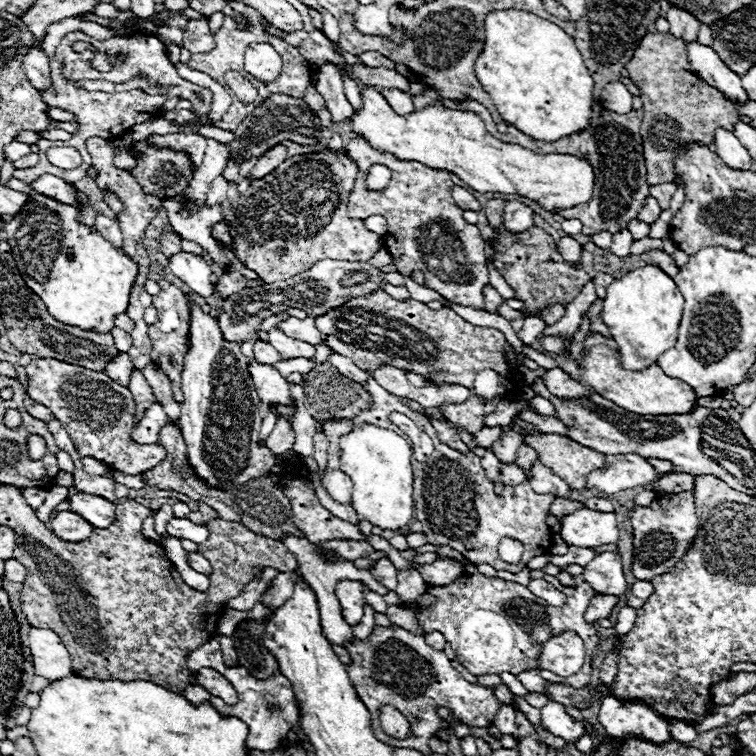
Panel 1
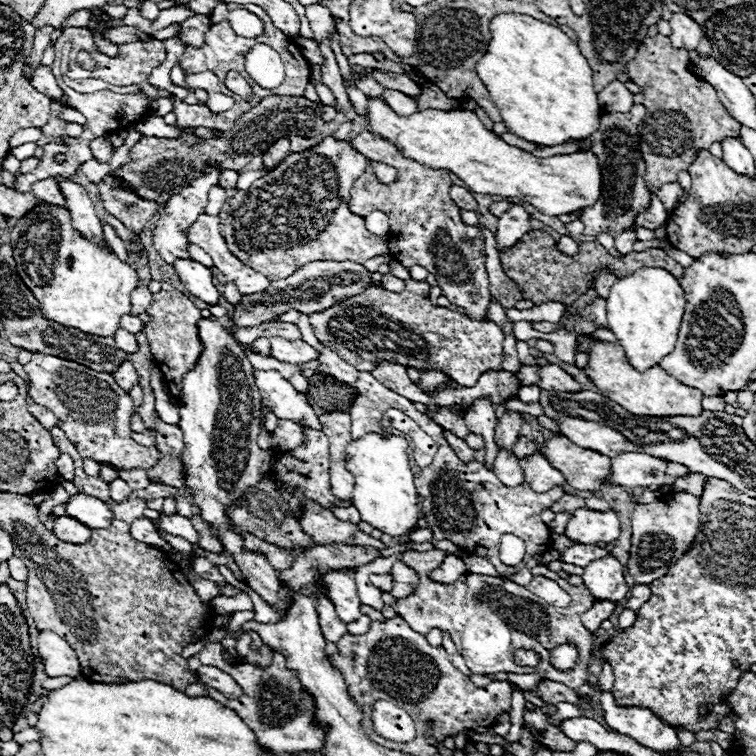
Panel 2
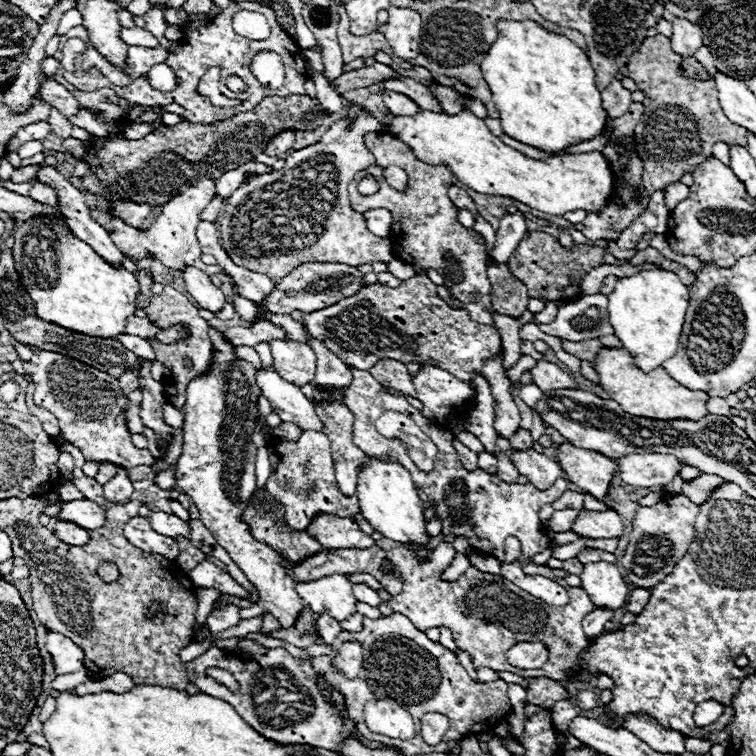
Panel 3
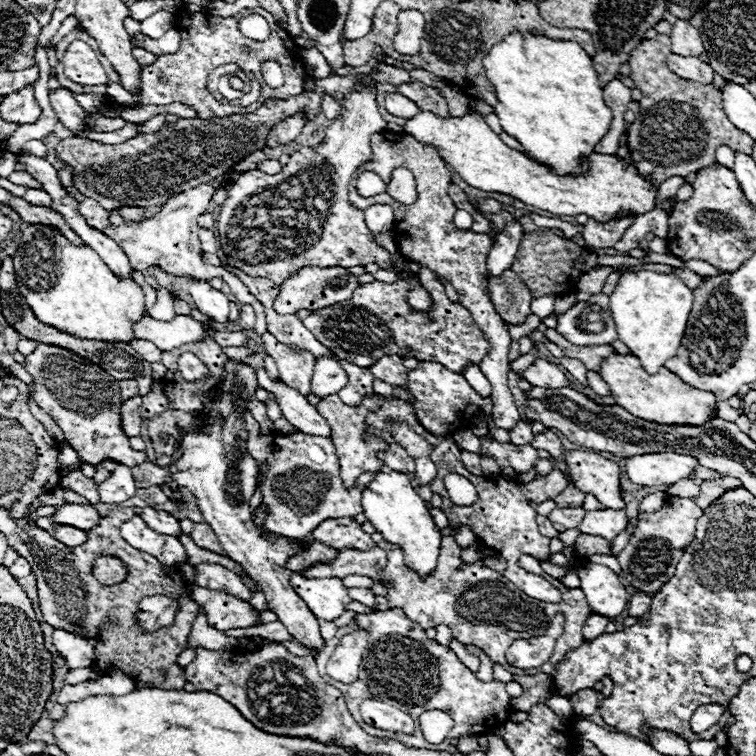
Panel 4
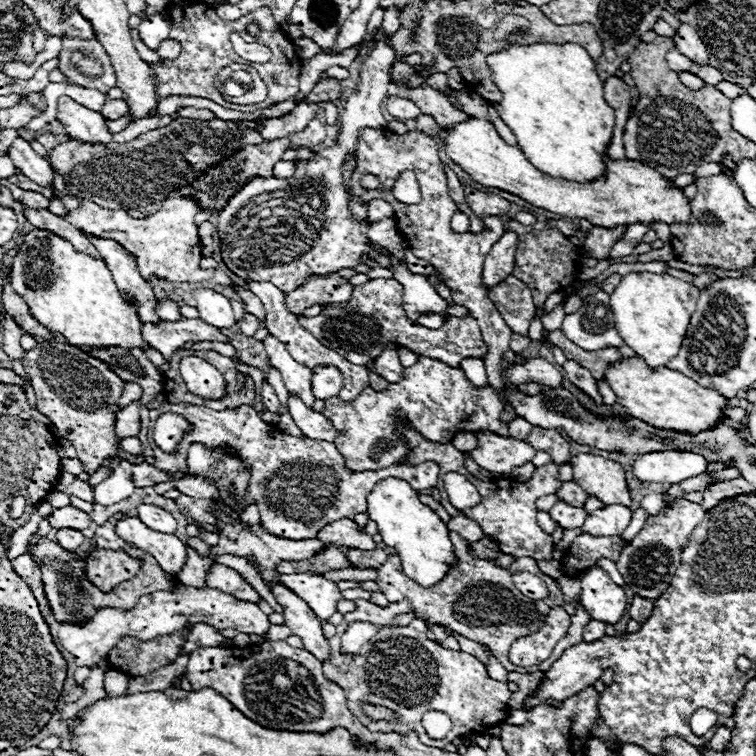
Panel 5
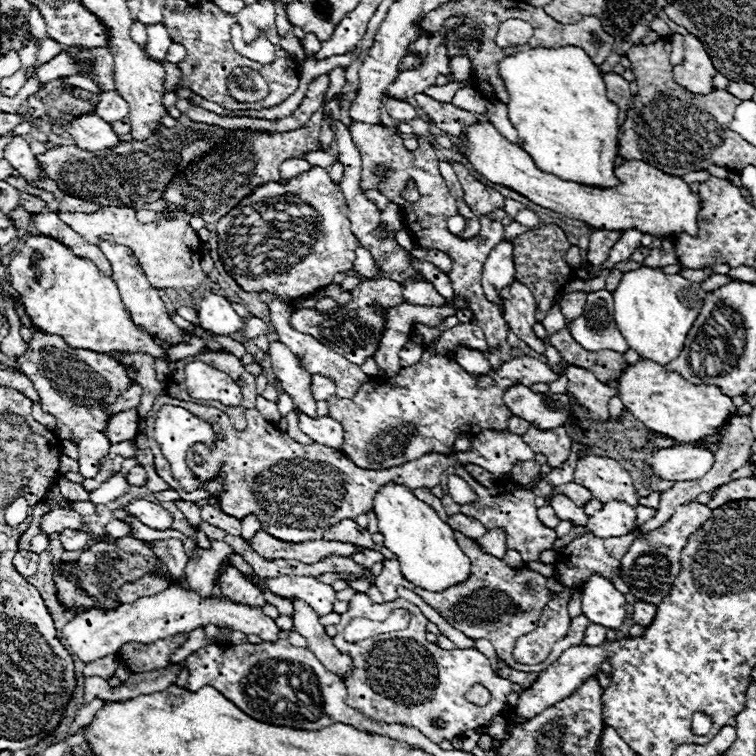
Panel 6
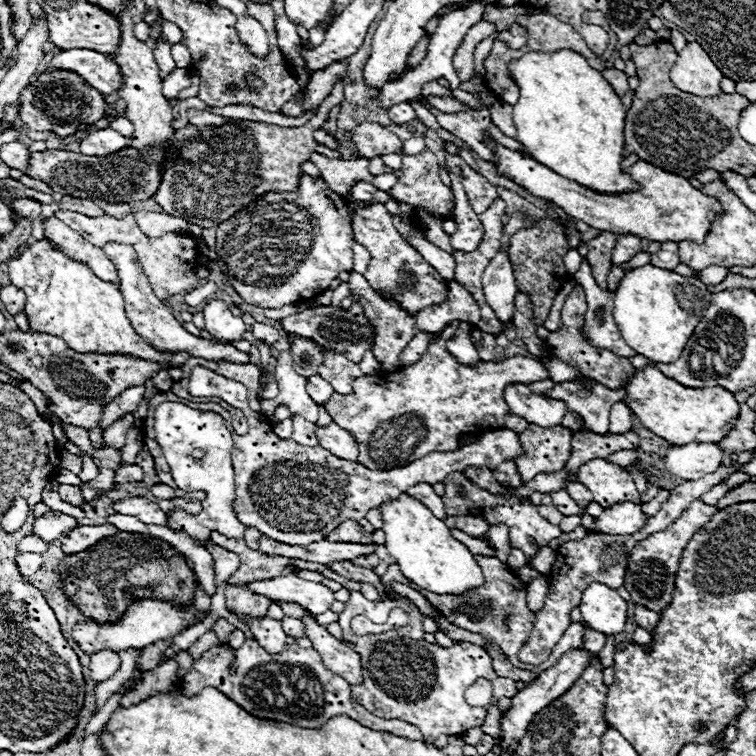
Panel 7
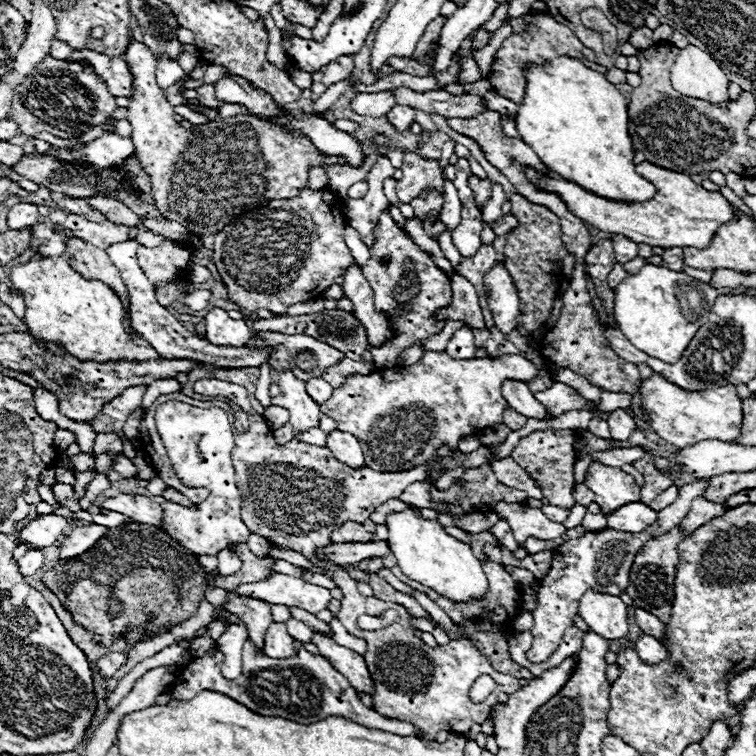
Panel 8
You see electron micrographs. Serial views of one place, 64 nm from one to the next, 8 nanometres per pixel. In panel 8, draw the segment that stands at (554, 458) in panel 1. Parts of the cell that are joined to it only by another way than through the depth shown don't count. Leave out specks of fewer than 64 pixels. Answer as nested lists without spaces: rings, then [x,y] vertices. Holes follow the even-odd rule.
[[[592,462],[588,472],[586,472],[584,484],[596,494],[594,502],[602,508],[602,514],[610,514],[628,502],[640,502],[640,488],[634,482],[634,478],[630,474],[626,474],[624,470],[614,468],[614,466],[604,466],[600,462]]]

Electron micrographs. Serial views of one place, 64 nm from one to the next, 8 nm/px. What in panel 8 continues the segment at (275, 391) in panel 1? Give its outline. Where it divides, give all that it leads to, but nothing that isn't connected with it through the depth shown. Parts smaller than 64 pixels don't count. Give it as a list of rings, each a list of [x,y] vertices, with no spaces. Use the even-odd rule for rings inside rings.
[[[342,430],[328,432],[326,448],[332,450],[334,458],[338,458],[340,462],[346,462],[348,466],[364,466],[364,454],[360,450],[360,442],[348,432],[342,432]]]

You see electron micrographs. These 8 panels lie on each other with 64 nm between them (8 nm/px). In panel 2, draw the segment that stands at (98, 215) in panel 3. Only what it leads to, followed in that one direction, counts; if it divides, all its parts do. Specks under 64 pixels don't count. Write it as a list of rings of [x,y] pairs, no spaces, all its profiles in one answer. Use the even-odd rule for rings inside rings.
[[[208,164],[210,168],[200,176],[196,178],[188,188],[184,188],[182,192],[174,194],[166,204],[164,204],[164,214],[160,216],[158,224],[156,224],[156,230],[154,230],[154,248],[158,250],[160,258],[168,264],[174,264],[176,258],[190,258],[186,246],[188,246],[188,240],[184,236],[184,228],[188,228],[200,212],[204,212],[206,208],[206,202],[208,202],[208,192],[210,188],[218,182],[218,176],[220,176],[220,166],[218,164]]]

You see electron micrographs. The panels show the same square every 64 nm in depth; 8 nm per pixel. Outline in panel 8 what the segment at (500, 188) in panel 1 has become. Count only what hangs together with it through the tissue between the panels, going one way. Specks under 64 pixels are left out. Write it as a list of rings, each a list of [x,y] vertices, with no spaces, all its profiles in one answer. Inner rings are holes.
[[[642,162],[636,166],[636,172],[652,182],[656,186],[654,198],[646,202],[620,202],[620,200],[608,200],[602,196],[596,196],[578,184],[564,180],[558,174],[544,174],[538,172],[530,166],[526,166],[526,178],[536,184],[544,192],[556,192],[568,210],[582,218],[586,224],[610,232],[610,234],[622,234],[634,242],[644,242],[648,246],[660,246],[660,248],[670,248],[670,246],[698,246],[706,248],[710,238],[714,236],[714,230],[722,224],[734,218],[732,208],[728,206],[728,200],[720,192],[710,192],[704,190],[702,186],[696,186],[690,176],[678,174],[672,170],[662,170],[660,166],[654,166],[650,162]]]

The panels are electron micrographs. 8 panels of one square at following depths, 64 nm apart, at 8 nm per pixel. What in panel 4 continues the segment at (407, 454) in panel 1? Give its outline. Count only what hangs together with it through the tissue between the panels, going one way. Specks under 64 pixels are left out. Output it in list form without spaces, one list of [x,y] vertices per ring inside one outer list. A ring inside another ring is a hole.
[[[378,470],[376,478],[362,492],[362,508],[364,516],[372,522],[376,532],[384,536],[384,540],[398,544],[406,552],[406,564],[412,570],[418,570],[422,578],[434,570],[440,550],[440,532],[436,530],[432,516],[424,504],[424,500],[416,494],[410,478],[398,470]]]

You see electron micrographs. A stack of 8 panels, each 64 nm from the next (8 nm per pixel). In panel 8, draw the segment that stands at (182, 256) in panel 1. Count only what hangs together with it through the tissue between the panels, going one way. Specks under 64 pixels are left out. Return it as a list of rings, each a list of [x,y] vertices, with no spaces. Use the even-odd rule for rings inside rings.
[[[222,308],[206,312],[206,338],[222,346],[244,346],[250,340],[250,328],[244,320],[234,320]]]

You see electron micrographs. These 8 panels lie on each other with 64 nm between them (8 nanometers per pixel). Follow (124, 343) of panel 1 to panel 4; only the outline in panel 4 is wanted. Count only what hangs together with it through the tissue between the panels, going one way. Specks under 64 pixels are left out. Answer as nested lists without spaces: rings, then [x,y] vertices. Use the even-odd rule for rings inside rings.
[[[134,338],[134,340],[130,342],[130,346],[132,346],[140,356],[144,356],[144,360],[148,360],[148,362],[158,362],[160,356],[162,356],[162,352],[160,352],[150,340]]]

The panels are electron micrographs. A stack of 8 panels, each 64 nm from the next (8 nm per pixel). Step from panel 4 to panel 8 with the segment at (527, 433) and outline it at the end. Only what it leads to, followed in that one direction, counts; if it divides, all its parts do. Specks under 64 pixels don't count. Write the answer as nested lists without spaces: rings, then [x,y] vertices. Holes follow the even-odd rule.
[[[506,408],[506,414],[504,414],[504,424],[510,428],[510,430],[520,430],[524,424],[526,424],[526,416]]]

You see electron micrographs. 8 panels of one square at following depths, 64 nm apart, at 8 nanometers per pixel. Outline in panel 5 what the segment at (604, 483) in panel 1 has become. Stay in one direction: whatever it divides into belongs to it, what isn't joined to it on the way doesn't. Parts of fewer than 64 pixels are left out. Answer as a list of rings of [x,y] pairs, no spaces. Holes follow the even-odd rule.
[[[666,450],[640,454],[632,464],[632,474],[640,482],[678,484],[686,478],[702,474],[706,468],[708,464],[700,454]]]

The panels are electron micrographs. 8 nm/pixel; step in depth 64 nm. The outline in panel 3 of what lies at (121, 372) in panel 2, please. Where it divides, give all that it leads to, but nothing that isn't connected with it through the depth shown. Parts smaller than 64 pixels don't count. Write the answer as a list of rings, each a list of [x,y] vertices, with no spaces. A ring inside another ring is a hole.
[[[126,370],[126,372],[118,378],[118,382],[120,382],[120,388],[122,388],[122,392],[124,392],[126,396],[128,396],[132,390],[138,388],[138,376],[136,376],[134,370]]]

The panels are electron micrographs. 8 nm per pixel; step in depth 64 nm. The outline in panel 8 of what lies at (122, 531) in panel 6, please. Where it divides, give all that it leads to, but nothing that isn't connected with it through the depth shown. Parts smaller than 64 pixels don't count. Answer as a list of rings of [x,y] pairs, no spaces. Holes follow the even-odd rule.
[[[88,524],[88,526],[76,526],[72,528],[62,540],[60,540],[60,558],[74,558],[78,554],[84,554],[88,548],[92,548],[104,534],[108,532],[106,526],[100,524]]]

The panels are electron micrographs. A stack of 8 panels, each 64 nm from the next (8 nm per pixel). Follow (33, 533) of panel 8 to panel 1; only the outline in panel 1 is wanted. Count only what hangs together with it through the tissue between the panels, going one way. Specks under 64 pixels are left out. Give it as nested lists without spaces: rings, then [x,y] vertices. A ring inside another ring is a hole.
[[[76,494],[70,498],[70,510],[82,514],[94,528],[108,528],[116,518],[116,504],[94,494]]]

